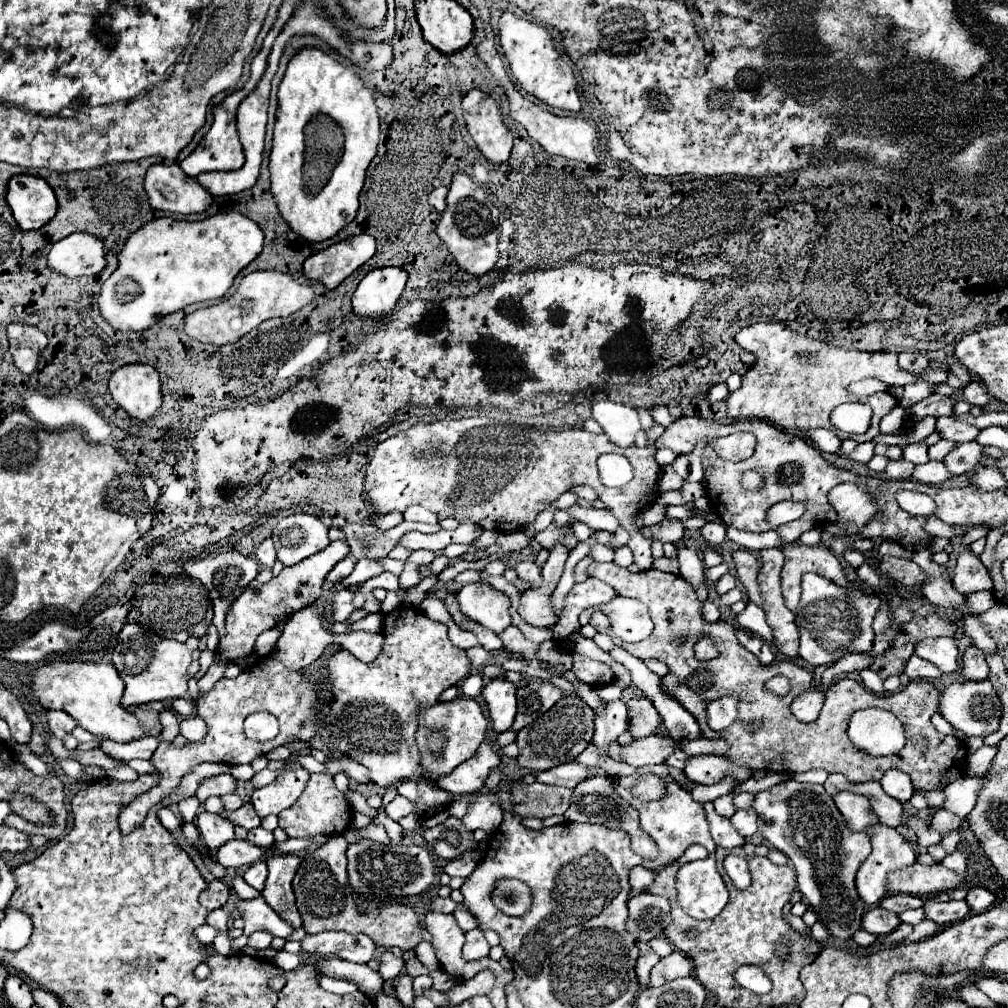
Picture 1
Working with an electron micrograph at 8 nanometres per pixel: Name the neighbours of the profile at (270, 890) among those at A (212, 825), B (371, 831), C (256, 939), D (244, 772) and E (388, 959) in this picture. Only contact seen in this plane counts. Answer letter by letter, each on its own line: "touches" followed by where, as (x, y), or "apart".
A: apart
B: apart
C: apart
D: apart
E: apart

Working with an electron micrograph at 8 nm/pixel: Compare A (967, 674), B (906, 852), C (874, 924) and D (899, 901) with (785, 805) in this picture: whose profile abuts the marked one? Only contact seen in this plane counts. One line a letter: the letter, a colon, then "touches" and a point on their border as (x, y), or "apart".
A: apart
B: touches (858, 868)
C: touches (862, 917)
D: apart

